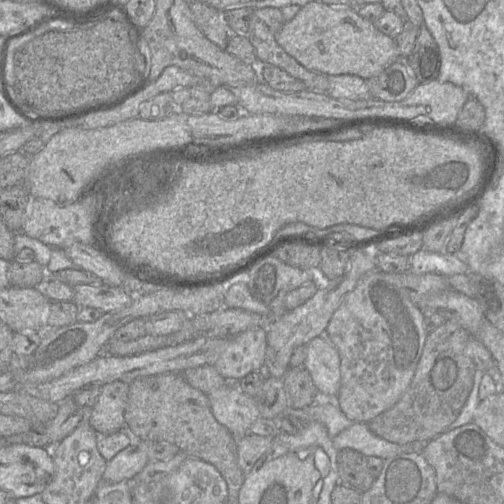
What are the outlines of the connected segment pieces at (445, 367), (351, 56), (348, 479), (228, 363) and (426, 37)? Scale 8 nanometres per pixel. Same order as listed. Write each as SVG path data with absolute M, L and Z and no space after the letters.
M446 320L427 334L412 381L401 398L367 423L370 431L389 442L430 441L454 428L450 425L462 411L472 391L476 366L465 353L470 334L459 324Z
M321 1L309 2L282 25L275 38L306 69L327 75L356 75L367 80L401 58L396 40L362 18L355 6L330 6Z
M342 449L337 453L340 482L361 494L369 490L375 480L371 474L367 457L352 449Z
M250 328L229 338L214 366L228 382L237 382L263 368L266 350L266 329Z
M425 24L419 27L414 49L406 62L414 72L419 84L438 78L440 69L439 48Z

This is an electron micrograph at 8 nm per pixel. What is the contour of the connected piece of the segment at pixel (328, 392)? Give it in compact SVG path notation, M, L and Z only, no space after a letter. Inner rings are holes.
M317 337L306 346L303 367L309 372L321 395L336 398L340 386L340 358L333 344L326 337Z

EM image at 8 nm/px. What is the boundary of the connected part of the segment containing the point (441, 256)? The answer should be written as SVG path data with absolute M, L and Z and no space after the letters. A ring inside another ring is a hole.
M423 248L409 257L409 270L415 274L434 273L445 277L469 271L455 254L430 252Z

